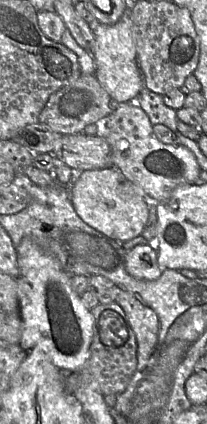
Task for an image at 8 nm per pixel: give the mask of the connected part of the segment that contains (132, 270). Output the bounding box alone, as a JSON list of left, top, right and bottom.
[125,244,163,281]

